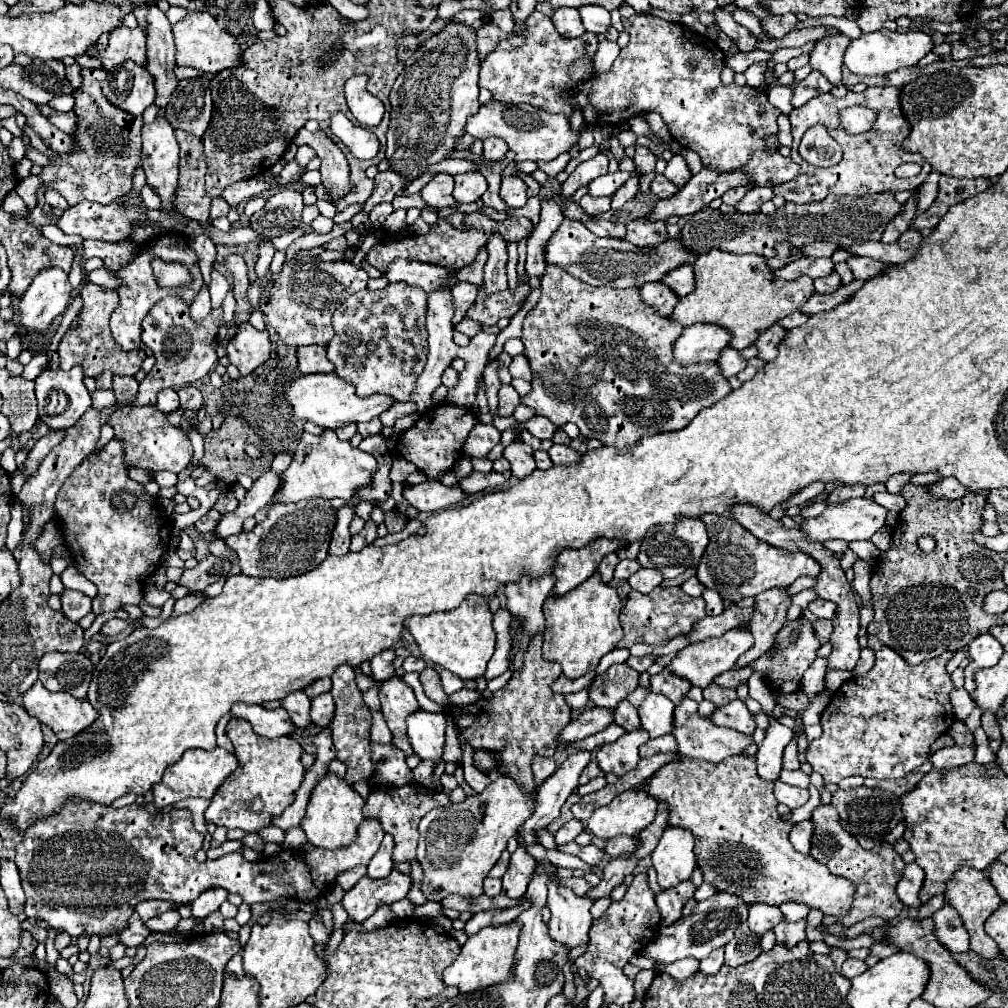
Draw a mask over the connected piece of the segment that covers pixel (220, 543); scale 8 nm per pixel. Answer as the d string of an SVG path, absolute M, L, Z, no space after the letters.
M218 537L208 545L208 548L211 554L216 557L227 558L230 561L233 561L237 557L233 550L224 545L224 540L218 539Z

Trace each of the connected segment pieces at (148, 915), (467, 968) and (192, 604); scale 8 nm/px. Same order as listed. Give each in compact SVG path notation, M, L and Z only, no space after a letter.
M142 901L136 905L136 911L142 917L142 921L148 921L168 909L172 909L172 903L164 903L164 901Z
M506 923L498 927L484 927L476 935L468 937L458 959L444 969L444 985L456 987L460 993L472 993L510 979L514 967L514 951L518 947L518 933L520 925Z
M186 595L186 597L178 599L176 605L174 605L174 611L172 611L172 617L178 617L178 615L184 615L184 613L194 611L202 601L204 601L202 595Z

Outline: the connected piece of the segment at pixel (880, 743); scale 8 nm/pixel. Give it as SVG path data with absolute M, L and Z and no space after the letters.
M868 635L868 645L876 653L874 667L866 675L848 679L832 695L820 721L824 733L806 751L812 769L828 783L850 775L900 779L928 759L930 745L956 721L950 703L954 683L946 671L952 651L920 665L908 665L876 635Z

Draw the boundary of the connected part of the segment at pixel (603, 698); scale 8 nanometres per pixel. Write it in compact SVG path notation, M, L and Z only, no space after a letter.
M626 663L612 665L606 673L596 675L590 683L590 701L596 707L616 707L630 691L638 687L640 673L630 669Z

